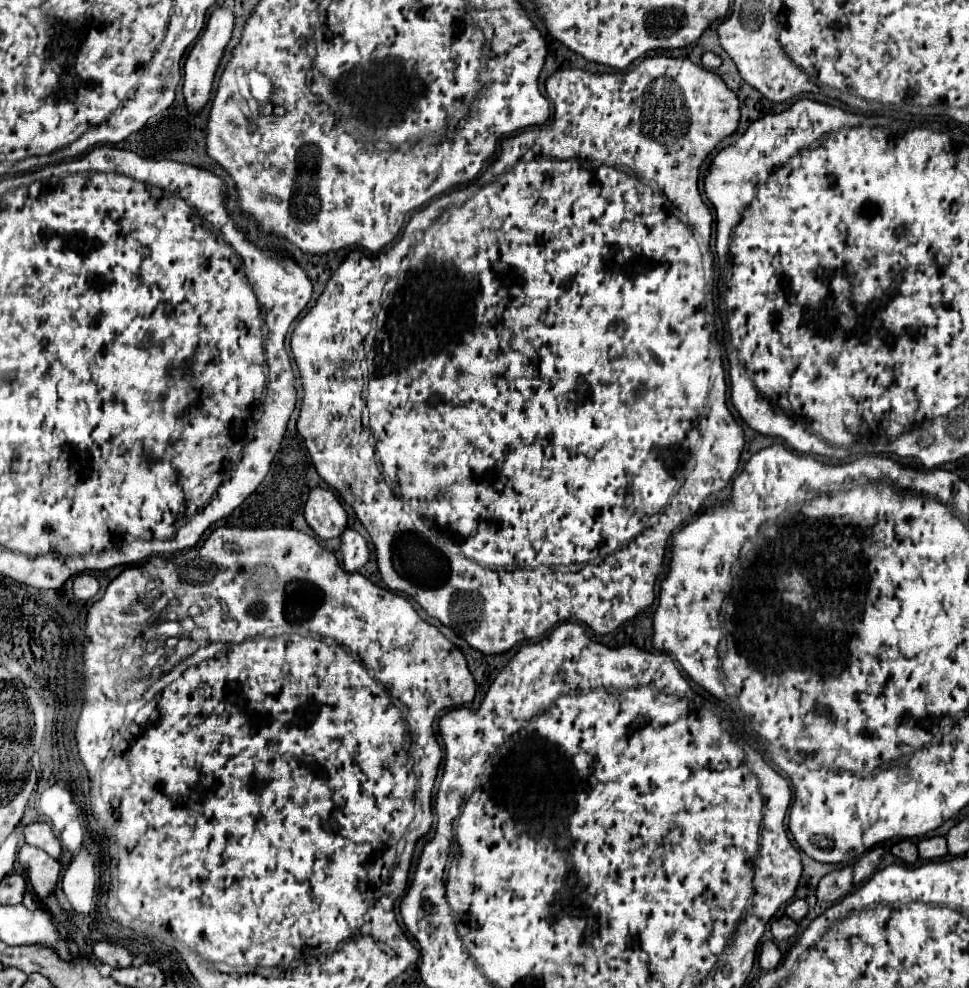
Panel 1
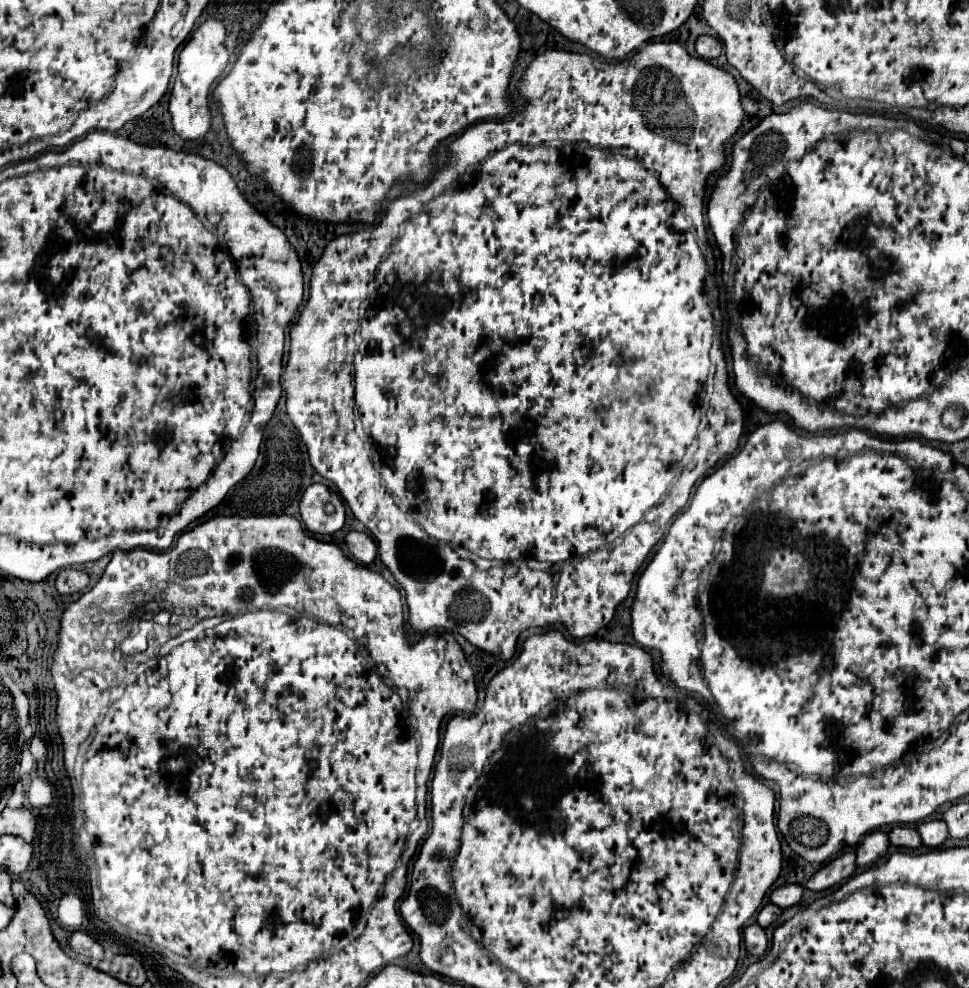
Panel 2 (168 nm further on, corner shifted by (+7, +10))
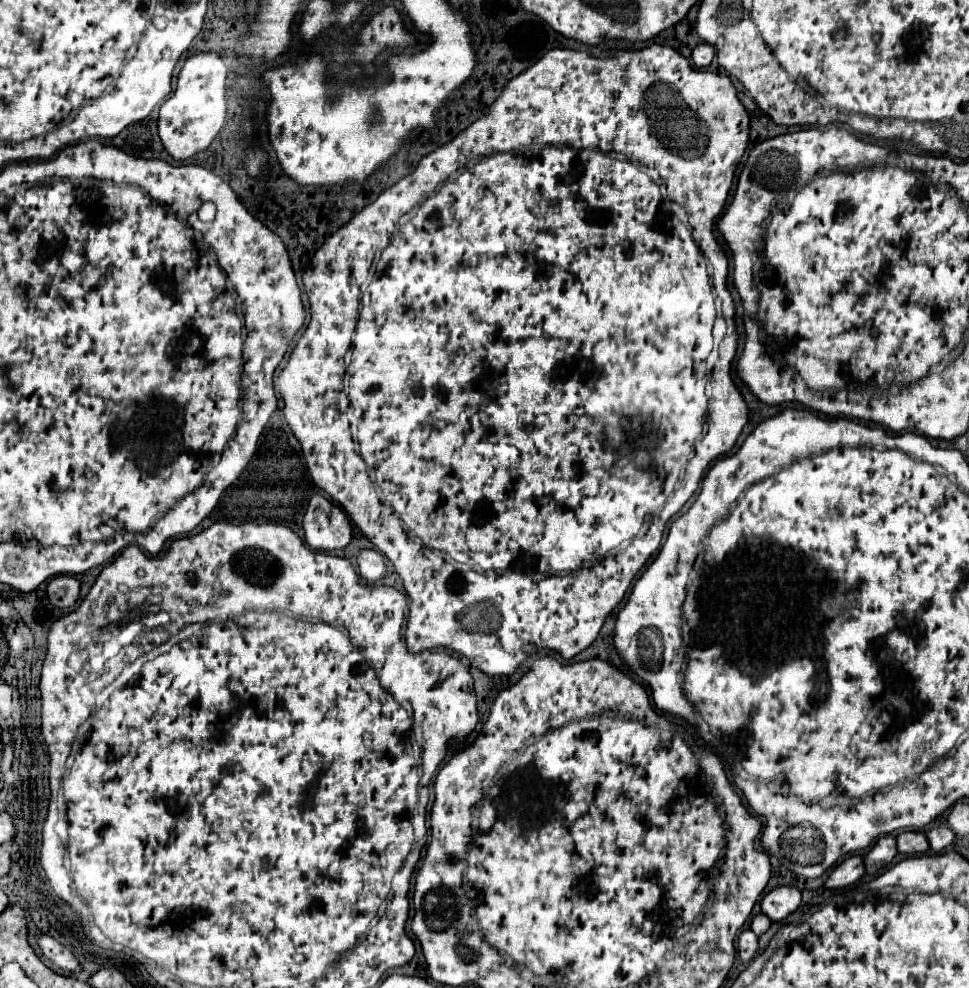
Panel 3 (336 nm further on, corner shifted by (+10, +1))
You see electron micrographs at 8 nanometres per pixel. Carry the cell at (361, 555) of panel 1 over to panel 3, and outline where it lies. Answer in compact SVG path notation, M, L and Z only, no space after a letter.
M363 549L357 557L357 565L359 565L361 577L369 583L375 583L385 575L385 563L383 563L383 555L379 551Z

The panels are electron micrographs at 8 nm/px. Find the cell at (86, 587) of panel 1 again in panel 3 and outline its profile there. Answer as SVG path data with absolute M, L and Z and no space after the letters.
M59 575L47 585L47 597L51 605L59 609L69 609L79 601L79 581L71 575Z

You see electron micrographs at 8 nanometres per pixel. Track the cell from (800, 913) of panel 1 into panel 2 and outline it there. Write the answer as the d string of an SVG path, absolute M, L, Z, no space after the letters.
M800 884L778 886L778 888L772 890L772 894L770 894L770 900L772 900L776 906L780 906L782 910L798 904L800 898L802 898L802 886L800 886Z

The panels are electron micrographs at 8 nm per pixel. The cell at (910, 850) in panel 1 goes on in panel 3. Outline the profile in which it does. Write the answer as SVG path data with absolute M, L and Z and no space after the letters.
M907 831L897 835L897 851L903 855L917 855L917 853L927 853L929 843L925 839L925 833L917 831Z

